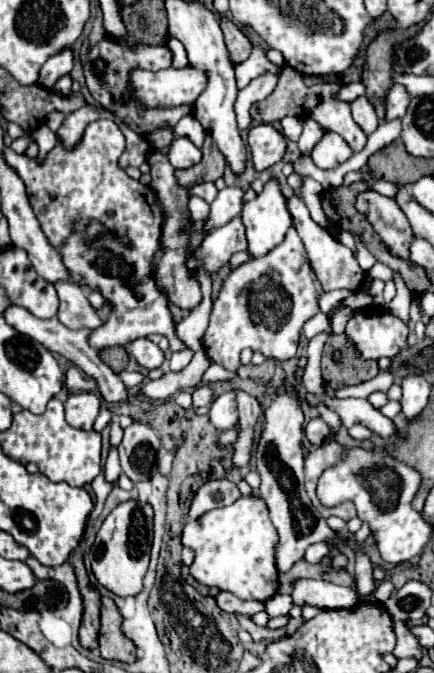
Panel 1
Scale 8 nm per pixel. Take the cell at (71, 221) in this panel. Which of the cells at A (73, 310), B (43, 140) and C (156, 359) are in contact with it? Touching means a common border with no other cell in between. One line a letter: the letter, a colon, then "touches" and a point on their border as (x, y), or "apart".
A: touches (78, 284)
B: touches (46, 155)
C: touches (134, 340)

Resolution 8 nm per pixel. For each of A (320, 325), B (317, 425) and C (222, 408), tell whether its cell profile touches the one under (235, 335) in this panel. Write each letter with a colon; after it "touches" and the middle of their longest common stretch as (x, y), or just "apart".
A: touches (307, 320)
B: apart
C: apart

